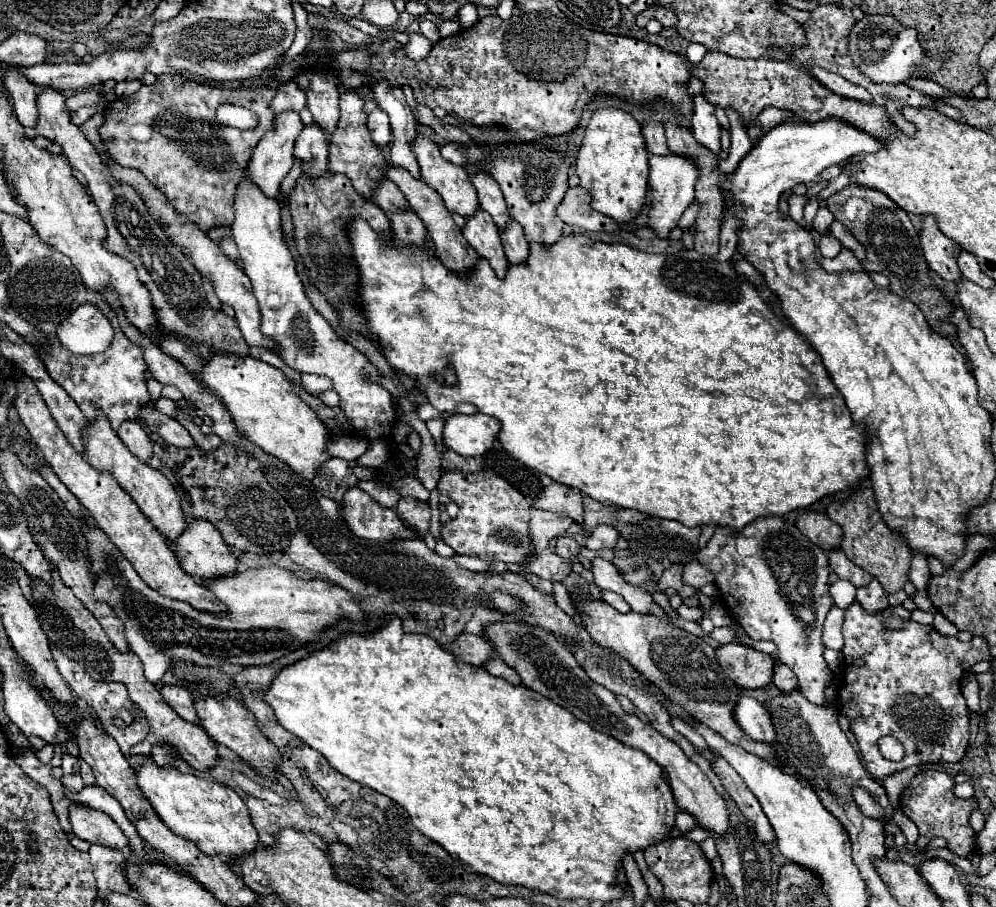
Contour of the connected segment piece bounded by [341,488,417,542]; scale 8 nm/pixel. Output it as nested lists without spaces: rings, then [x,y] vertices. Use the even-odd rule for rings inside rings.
[[[349,488],[341,506],[345,508],[345,520],[349,520],[349,528],[353,528],[359,538],[383,542],[393,536],[417,536],[413,530],[403,526],[401,518],[393,508],[383,508],[359,488]]]

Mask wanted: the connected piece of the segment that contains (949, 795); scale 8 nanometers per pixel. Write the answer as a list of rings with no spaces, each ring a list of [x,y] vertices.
[[[929,770],[929,772],[919,772],[909,788],[901,794],[901,810],[905,812],[905,816],[909,820],[915,822],[915,826],[919,828],[919,838],[921,840],[931,840],[931,838],[945,838],[947,840],[947,848],[961,856],[967,858],[969,852],[973,850],[973,828],[969,824],[969,816],[971,812],[977,808],[977,800],[969,798],[969,800],[961,800],[953,794],[953,778],[945,772],[937,772],[937,770]]]

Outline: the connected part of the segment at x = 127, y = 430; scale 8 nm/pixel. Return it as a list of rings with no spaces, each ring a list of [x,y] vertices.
[[[125,420],[119,430],[117,430],[117,436],[123,440],[123,444],[143,462],[149,460],[151,456],[151,440],[149,440],[149,434],[147,430],[139,424],[139,420]]]

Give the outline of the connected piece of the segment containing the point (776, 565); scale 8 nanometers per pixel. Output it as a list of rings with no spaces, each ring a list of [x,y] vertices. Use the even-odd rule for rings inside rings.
[[[767,516],[757,518],[755,522],[747,524],[741,532],[733,532],[727,526],[717,526],[713,538],[707,542],[707,546],[699,552],[697,560],[709,568],[715,574],[715,584],[721,590],[721,600],[729,608],[733,620],[749,634],[753,640],[771,640],[777,644],[779,660],[785,662],[801,682],[801,692],[807,696],[809,702],[817,706],[825,706],[825,688],[829,686],[829,680],[833,672],[829,670],[825,658],[823,658],[823,642],[821,642],[821,628],[823,620],[833,606],[833,600],[827,592],[829,586],[829,562],[827,554],[815,546],[807,536],[799,532],[799,528],[789,522],[783,516]],[[739,536],[751,536],[759,542],[761,550],[753,556],[741,556],[737,552],[737,538]]]

